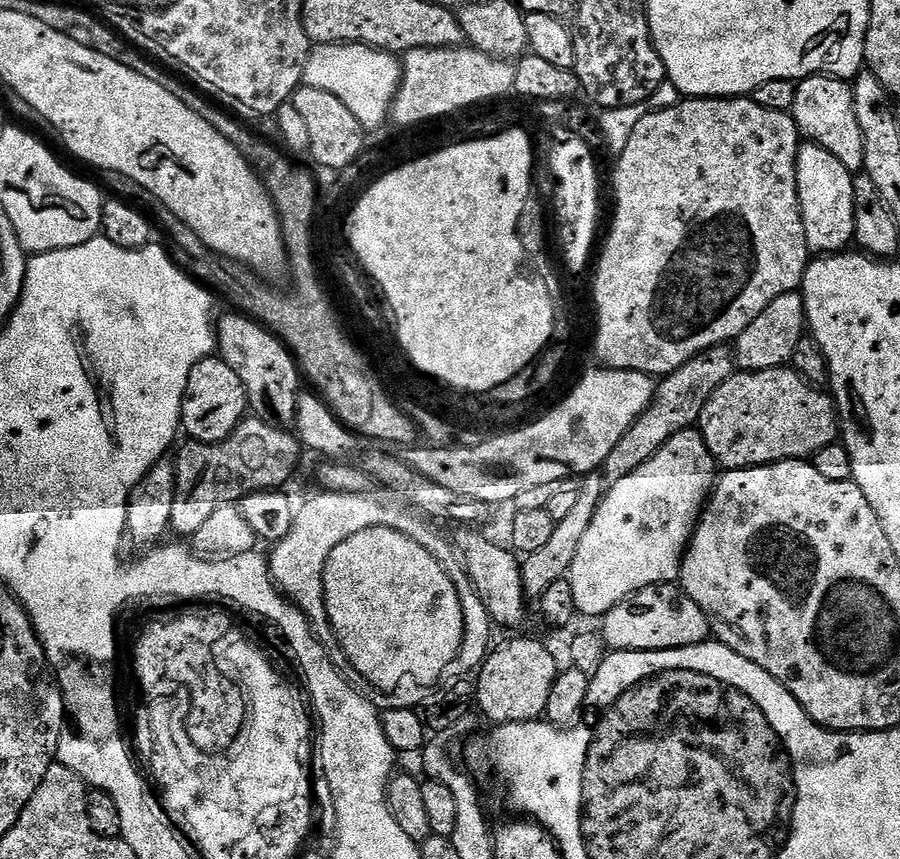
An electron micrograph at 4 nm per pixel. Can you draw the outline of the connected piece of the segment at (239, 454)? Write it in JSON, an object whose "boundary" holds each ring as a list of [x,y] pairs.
{"boundary":[[[245,418],[225,440],[217,444],[185,443],[185,448],[174,456],[176,466],[176,493],[174,494],[174,514],[172,515],[173,533],[191,538],[201,529],[210,514],[223,504],[235,505],[243,496],[255,492],[270,492],[283,489],[284,483],[296,472],[300,464],[302,445],[291,431],[276,428],[265,420]]]}

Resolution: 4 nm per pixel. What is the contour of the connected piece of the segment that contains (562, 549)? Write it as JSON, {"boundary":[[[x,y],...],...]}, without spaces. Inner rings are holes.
{"boundary":[[[599,471],[589,472],[578,484],[578,499],[574,502],[574,507],[569,511],[567,518],[562,518],[554,526],[554,534],[550,537],[550,542],[546,546],[541,546],[534,550],[532,556],[523,557],[520,573],[524,583],[524,595],[529,598],[539,598],[546,594],[546,589],[553,582],[565,579],[570,566],[574,562],[574,554],[578,554],[578,546],[582,543],[583,536],[586,535],[586,529],[590,527],[590,522],[594,522],[594,514],[598,506],[604,501],[606,491],[606,481]]]}

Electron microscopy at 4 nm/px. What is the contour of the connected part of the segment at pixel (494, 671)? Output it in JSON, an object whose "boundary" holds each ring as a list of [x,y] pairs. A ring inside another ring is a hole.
{"boundary":[[[524,636],[498,644],[491,649],[475,677],[476,708],[480,716],[485,721],[492,720],[493,725],[541,719],[558,675],[551,650],[542,641],[527,640]]]}

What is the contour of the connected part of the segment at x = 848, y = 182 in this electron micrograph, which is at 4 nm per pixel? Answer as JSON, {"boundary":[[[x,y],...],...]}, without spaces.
{"boundary":[[[811,142],[800,145],[796,159],[798,202],[802,226],[806,230],[809,253],[839,254],[853,243],[854,234],[854,176],[822,146]]]}

